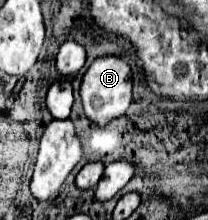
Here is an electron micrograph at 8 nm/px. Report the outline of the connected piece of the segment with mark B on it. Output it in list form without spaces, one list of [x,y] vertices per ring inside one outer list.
[[[107,54],[95,58],[93,64],[87,68],[79,90],[85,114],[89,116],[89,120],[93,120],[99,126],[105,126],[109,120],[123,116],[131,104],[131,88],[133,88],[131,68],[121,56]]]

